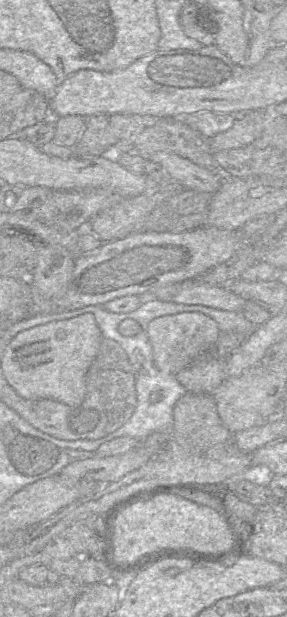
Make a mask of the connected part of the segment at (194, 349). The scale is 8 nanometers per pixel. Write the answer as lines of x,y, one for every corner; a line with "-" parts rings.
199,312
163,315
152,320
147,327
155,366
162,372
176,375
200,356
213,352
219,335
217,323

